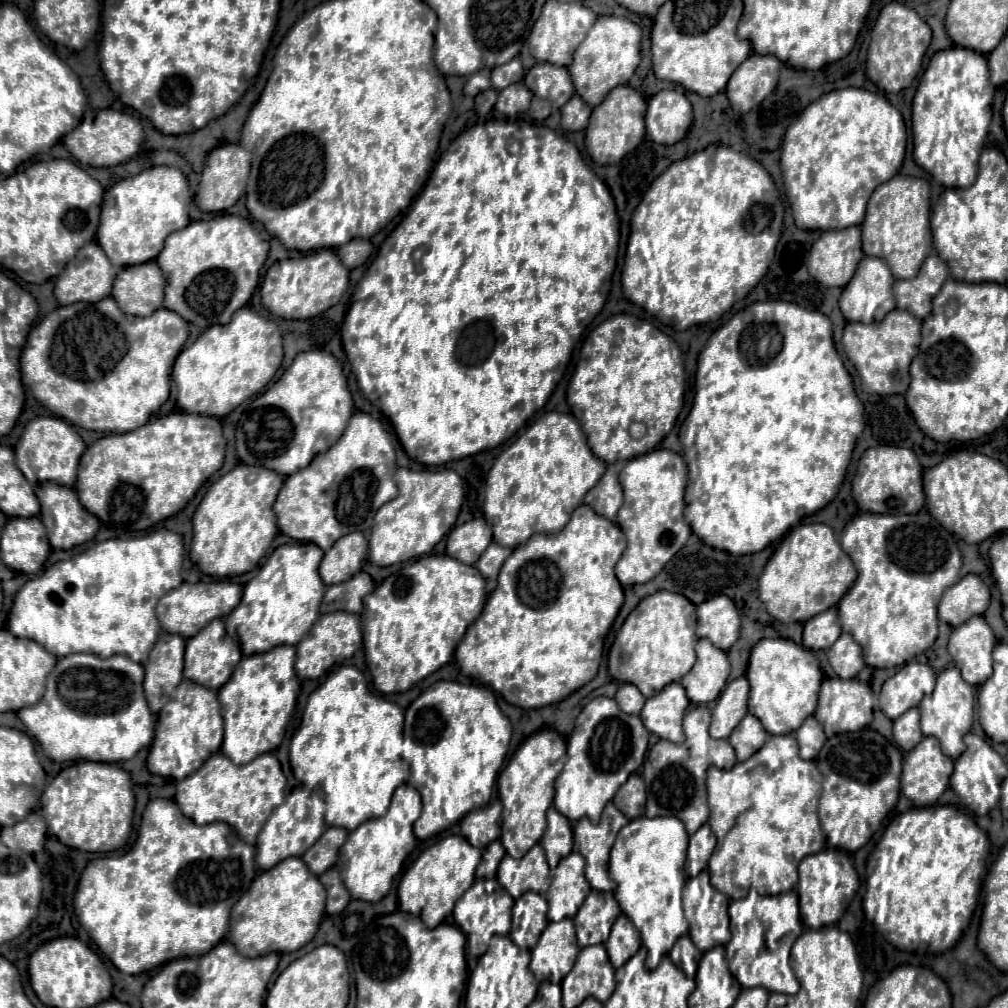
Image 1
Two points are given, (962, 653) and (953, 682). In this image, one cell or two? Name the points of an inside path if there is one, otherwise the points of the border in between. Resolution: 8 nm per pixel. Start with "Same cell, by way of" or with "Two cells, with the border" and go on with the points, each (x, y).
Two cells, with the border (953, 665), (957, 666), (961, 670), (961, 675), (963, 676), (963, 679), (967, 681), (969, 685), (976, 687)

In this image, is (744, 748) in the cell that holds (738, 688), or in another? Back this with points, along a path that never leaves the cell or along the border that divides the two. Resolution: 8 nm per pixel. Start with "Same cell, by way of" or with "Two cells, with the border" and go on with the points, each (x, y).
Two cells, with the border (728, 740), (733, 729), (737, 727), (741, 719), (748, 712)

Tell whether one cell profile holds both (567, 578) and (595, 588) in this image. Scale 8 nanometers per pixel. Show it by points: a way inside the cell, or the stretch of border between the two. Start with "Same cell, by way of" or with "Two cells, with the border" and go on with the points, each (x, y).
Same cell, by way of (583, 578)

